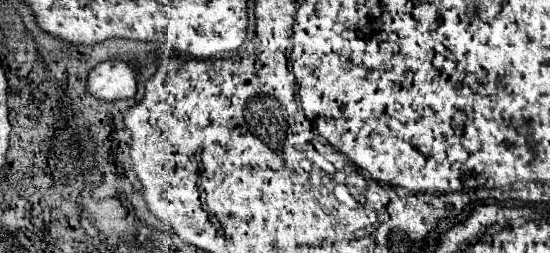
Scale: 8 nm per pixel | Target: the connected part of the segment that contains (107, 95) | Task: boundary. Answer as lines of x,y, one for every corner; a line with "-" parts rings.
103,61
91,73
87,91
103,103
133,99
137,91
137,71
125,61

